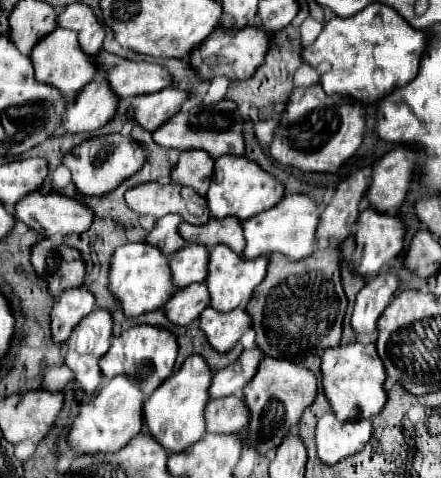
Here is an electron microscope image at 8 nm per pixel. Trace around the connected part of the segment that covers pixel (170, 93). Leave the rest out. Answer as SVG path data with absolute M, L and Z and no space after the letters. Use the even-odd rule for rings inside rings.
M166 87L158 93L140 95L132 103L132 117L148 131L156 131L172 113L178 113L184 101L192 97L190 91L184 91L180 87Z

